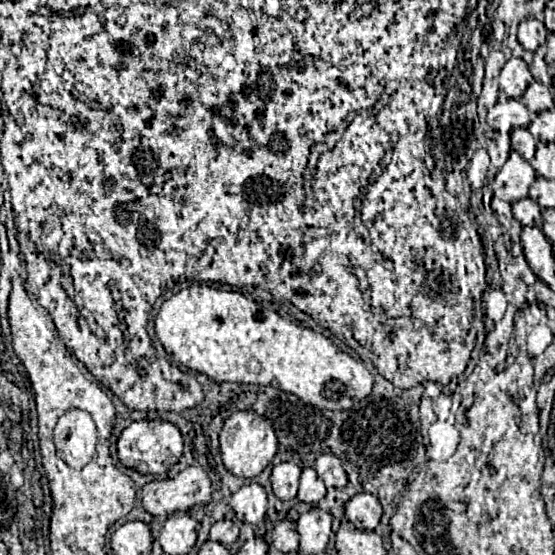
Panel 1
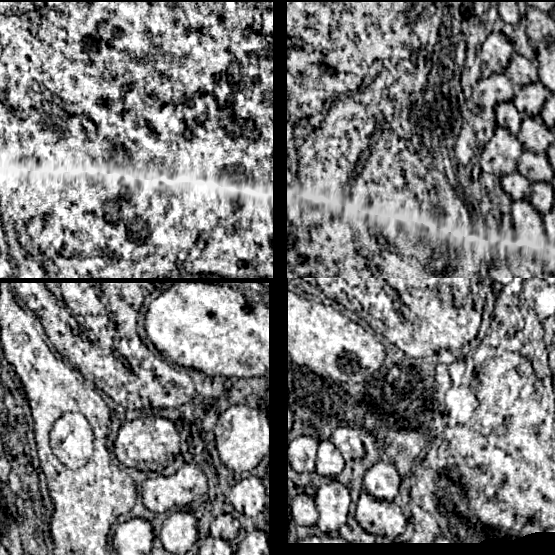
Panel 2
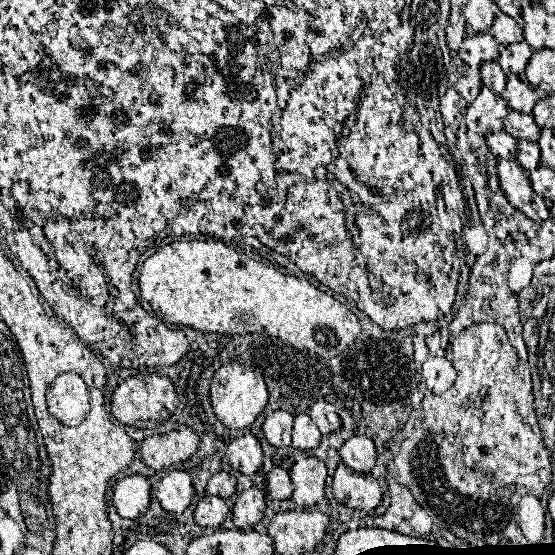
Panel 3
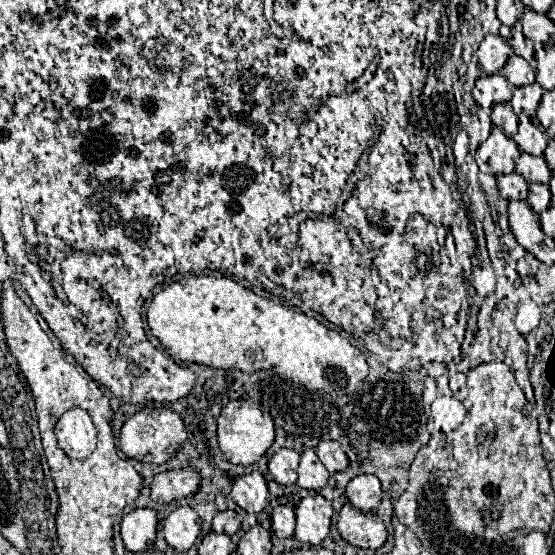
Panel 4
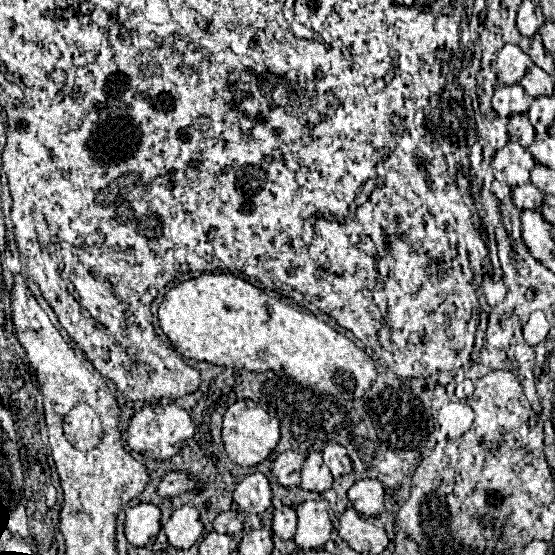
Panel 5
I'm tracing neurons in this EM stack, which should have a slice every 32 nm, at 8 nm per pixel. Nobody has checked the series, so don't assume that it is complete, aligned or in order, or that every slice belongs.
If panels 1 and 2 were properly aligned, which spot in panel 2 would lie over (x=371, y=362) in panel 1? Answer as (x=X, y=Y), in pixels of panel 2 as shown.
(x=382, y=331)

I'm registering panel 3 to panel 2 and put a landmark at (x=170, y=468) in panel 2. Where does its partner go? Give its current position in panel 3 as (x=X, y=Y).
(x=166, y=426)

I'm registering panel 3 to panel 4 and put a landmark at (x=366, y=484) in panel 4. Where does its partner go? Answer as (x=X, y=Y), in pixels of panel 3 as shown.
(x=360, y=445)

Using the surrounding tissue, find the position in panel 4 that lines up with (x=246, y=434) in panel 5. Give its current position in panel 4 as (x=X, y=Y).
(x=240, y=434)

